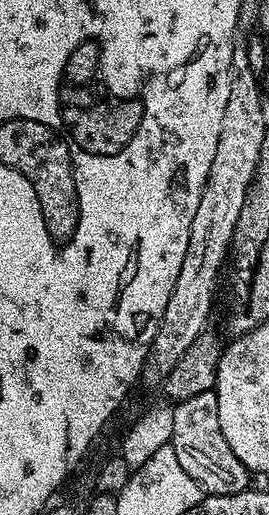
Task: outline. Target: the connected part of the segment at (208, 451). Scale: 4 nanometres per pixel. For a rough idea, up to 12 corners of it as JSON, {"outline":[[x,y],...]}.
{"outline":[[217,391],[179,400],[170,444],[212,496],[251,487]]}

